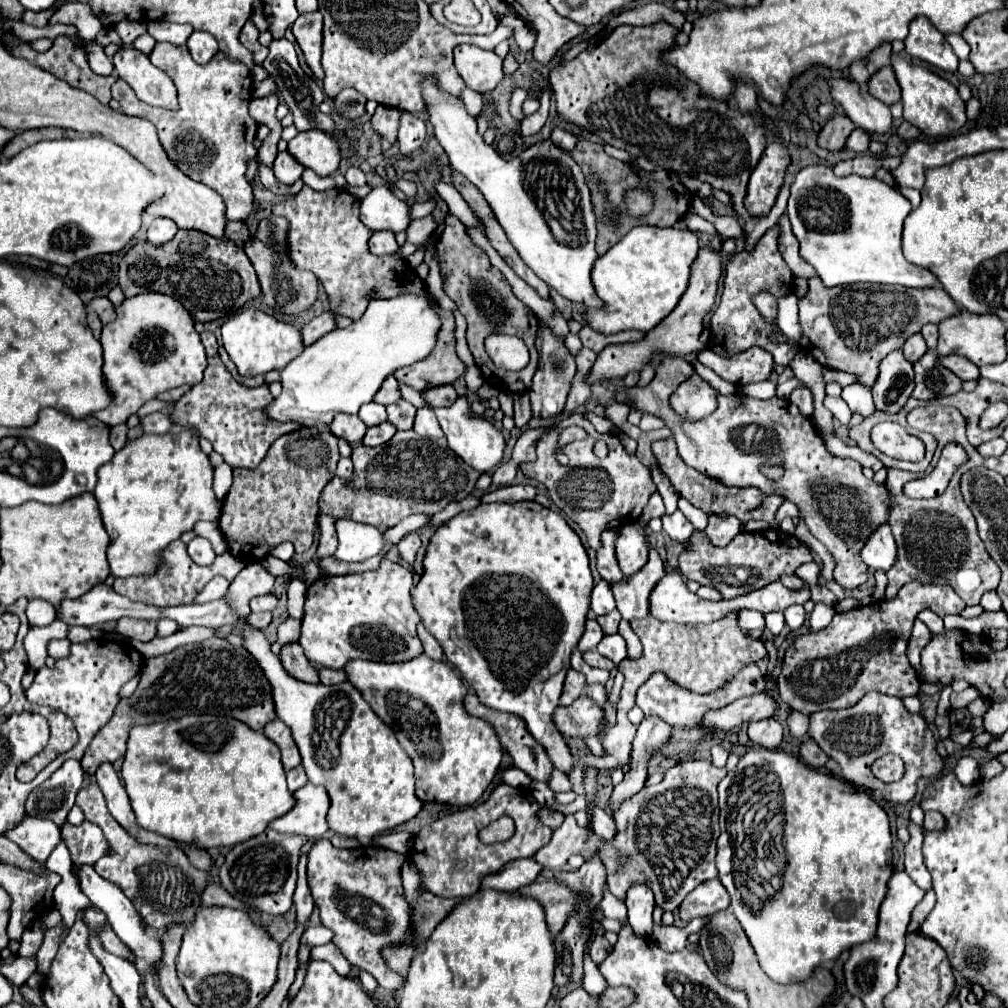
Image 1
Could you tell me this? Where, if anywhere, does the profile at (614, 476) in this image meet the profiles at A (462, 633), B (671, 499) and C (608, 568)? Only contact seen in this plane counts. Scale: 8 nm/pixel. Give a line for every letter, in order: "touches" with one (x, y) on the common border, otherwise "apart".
A: touches (562, 514)
B: touches (653, 481)
C: touches (602, 532)

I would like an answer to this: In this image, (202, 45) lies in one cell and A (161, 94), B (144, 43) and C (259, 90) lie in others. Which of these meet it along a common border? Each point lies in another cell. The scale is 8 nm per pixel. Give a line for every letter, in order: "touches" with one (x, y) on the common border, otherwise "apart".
A: apart
B: apart
C: apart

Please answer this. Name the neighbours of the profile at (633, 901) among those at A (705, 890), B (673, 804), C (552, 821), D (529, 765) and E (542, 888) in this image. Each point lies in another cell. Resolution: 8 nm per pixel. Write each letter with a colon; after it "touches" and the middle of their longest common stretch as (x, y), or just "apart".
A: apart
B: touches (644, 885)
C: apart
D: apart
E: apart

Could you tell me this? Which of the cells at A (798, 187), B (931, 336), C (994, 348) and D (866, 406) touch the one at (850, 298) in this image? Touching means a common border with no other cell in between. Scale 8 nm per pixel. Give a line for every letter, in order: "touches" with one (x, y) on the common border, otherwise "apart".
A: touches (873, 283)
B: touches (927, 323)
C: touches (948, 316)
D: touches (864, 385)

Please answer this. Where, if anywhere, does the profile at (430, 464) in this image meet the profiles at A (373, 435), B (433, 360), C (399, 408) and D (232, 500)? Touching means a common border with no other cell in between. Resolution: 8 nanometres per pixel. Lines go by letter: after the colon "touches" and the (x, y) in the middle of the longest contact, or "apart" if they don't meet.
A: touches (381, 443)
B: apart
C: touches (405, 430)
D: touches (319, 499)

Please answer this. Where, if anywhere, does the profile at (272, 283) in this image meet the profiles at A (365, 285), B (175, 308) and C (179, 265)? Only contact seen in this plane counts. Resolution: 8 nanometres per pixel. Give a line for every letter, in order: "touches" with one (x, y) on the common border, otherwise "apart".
A: touches (287, 251)
B: apart
C: touches (254, 270)

